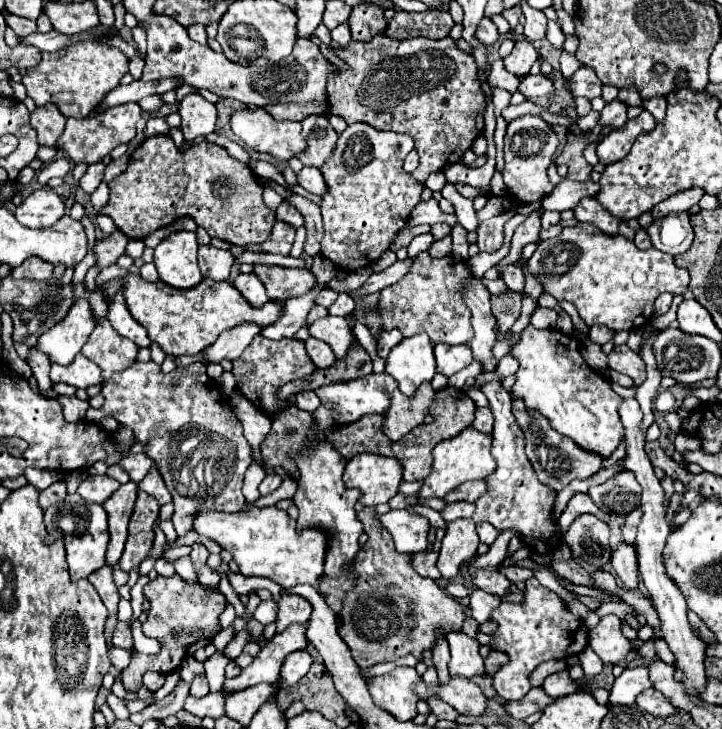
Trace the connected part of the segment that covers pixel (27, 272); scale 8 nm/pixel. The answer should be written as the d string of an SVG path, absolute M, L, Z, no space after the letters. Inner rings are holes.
M28 257L20 267L22 267L22 277L26 279L52 279L54 265L40 257Z

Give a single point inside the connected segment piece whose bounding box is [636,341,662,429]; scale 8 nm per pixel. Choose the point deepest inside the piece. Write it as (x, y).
(649, 389)

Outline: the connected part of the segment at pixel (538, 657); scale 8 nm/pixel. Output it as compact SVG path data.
M536 577L526 579L524 599L520 603L500 603L492 611L490 621L498 623L498 629L492 633L490 649L508 655L508 663L502 665L492 677L496 695L506 701L522 699L530 691L530 673L540 663L568 659L582 653L588 645L588 627L584 621L576 617L554 591L540 585Z

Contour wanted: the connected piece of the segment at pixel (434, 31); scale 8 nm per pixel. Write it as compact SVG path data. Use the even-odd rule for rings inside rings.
M396 11L396 15L388 21L384 35L392 39L412 39L412 37L442 39L448 37L452 27L454 21L446 11L424 11L424 13Z

